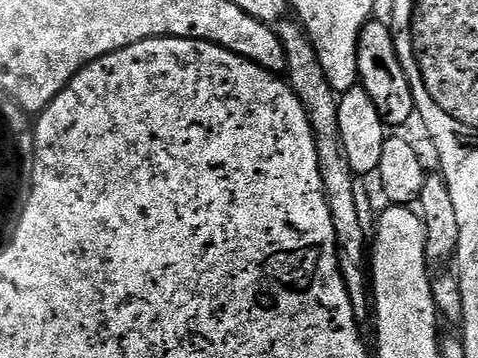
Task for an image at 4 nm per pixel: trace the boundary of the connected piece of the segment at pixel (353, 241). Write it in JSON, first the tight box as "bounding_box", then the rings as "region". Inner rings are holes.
{"bounding_box":[277,18,369,318],"region":[[[287,18],[278,25],[277,31],[287,55],[286,79],[305,106],[313,130],[319,169],[327,191],[327,205],[333,218],[335,241],[339,247],[339,269],[356,317],[363,318],[363,315],[366,312],[368,315],[369,312],[369,238],[363,234],[363,224],[359,221],[359,200],[355,197],[357,177],[351,171],[347,151],[343,145],[339,121],[339,96],[333,90],[333,86],[329,86],[329,78],[325,78],[325,70],[321,70],[321,62],[302,24]]]}

